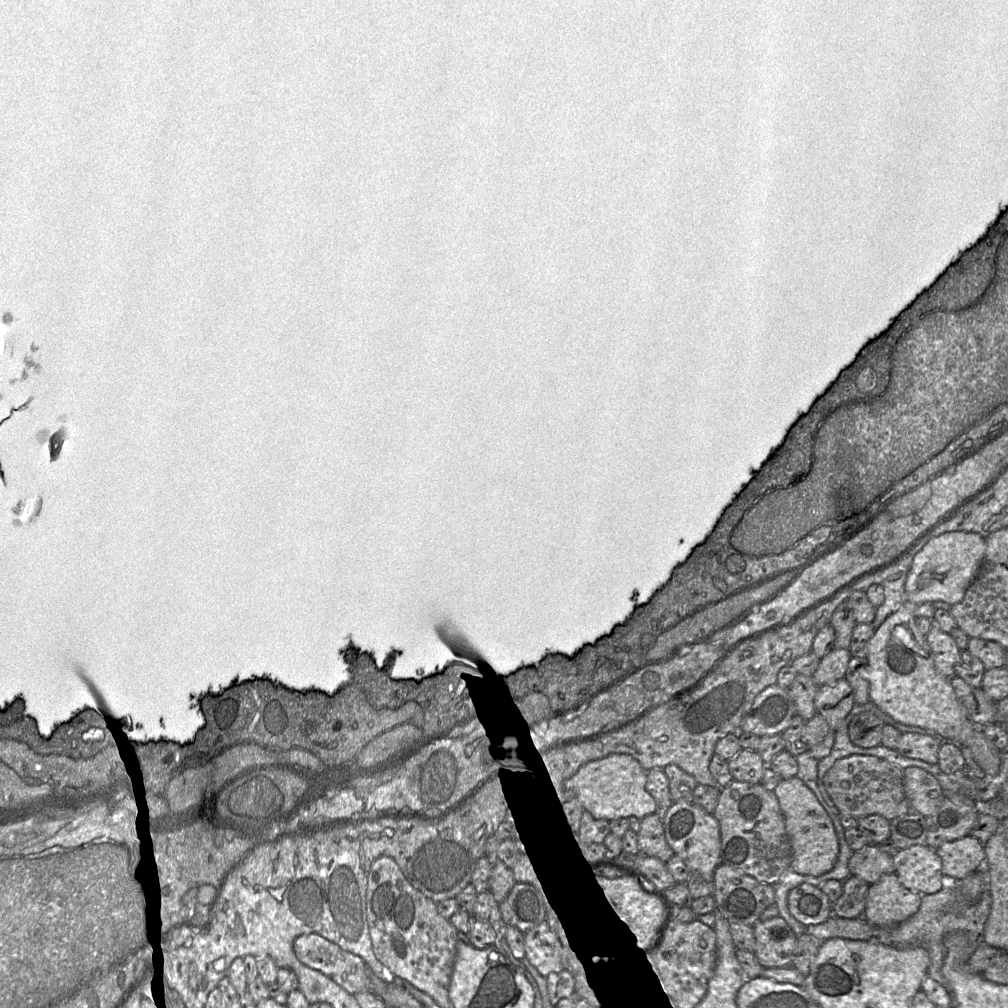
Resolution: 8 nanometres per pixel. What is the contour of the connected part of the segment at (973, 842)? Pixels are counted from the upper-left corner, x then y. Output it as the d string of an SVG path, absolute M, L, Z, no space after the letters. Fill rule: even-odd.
M970 835L944 843L936 851L947 881L960 882L985 866L984 844Z

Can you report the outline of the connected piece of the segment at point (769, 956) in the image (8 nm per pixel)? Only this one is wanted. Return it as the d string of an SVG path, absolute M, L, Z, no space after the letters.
M781 917L753 925L755 948L753 953L763 968L788 967L791 964L798 936Z

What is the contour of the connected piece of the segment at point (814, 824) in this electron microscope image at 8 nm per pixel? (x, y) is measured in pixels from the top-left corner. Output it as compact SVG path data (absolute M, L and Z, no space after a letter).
M797 776L780 781L774 793L779 801L791 844L791 868L798 874L810 876L820 876L831 871L839 855L838 838L832 819L815 794Z

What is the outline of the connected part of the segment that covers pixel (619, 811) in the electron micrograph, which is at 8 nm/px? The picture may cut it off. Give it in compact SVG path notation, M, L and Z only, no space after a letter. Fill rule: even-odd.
M610 754L604 758L589 761L583 764L576 774L565 782L565 792L574 794L581 810L585 810L595 819L608 821L618 818L635 816L644 817L656 813L656 802L646 790L647 771L641 764L628 754Z

